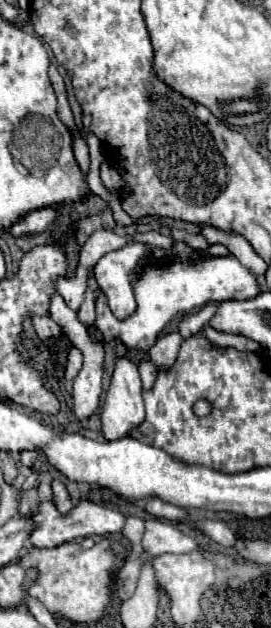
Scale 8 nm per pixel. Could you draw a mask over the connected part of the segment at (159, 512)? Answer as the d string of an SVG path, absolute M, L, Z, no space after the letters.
M149 498L145 510L147 510L149 514L153 514L155 518L167 518L167 520L173 520L173 522L185 520L185 518L189 516L187 510L183 510L183 508L175 506L175 504L163 502L163 500L159 500L159 498Z

